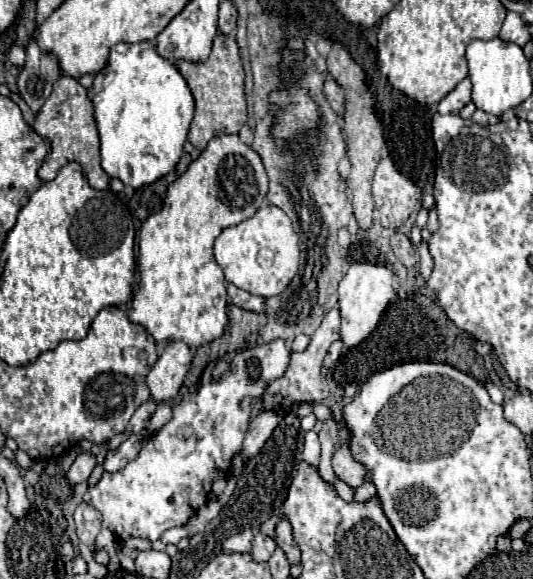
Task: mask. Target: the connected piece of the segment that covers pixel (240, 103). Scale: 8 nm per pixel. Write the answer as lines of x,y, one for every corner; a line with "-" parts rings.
219,32
213,40
213,50
205,62
177,60
175,66
187,80
195,98
195,118
191,122
189,142
197,150
203,150
213,136
237,134
247,120
247,102
243,92
243,66
235,38

